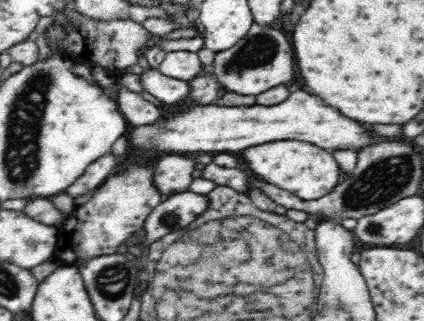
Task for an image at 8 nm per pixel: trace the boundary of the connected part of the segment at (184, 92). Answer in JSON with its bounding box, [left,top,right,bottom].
[142,69,191,106]

